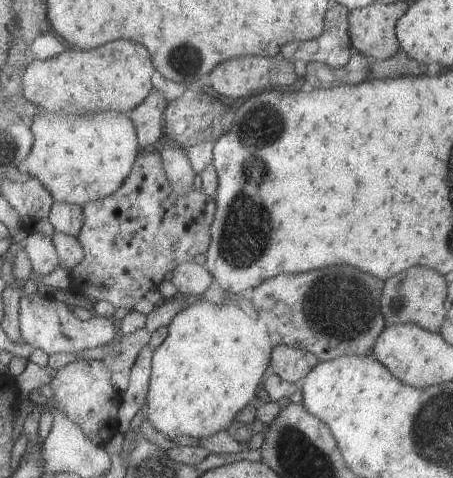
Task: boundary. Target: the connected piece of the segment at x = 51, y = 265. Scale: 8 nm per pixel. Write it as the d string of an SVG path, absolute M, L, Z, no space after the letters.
M31 232L31 236L25 243L36 274L50 275L61 267L62 258L55 244L54 236Z

